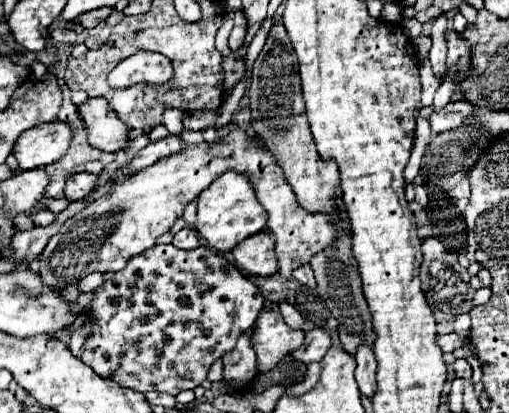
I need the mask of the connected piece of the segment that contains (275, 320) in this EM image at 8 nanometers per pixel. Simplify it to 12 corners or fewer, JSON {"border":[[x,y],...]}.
{"border":[[261,312],[253,348],[257,368],[271,370],[301,346],[303,330],[279,312]]}

